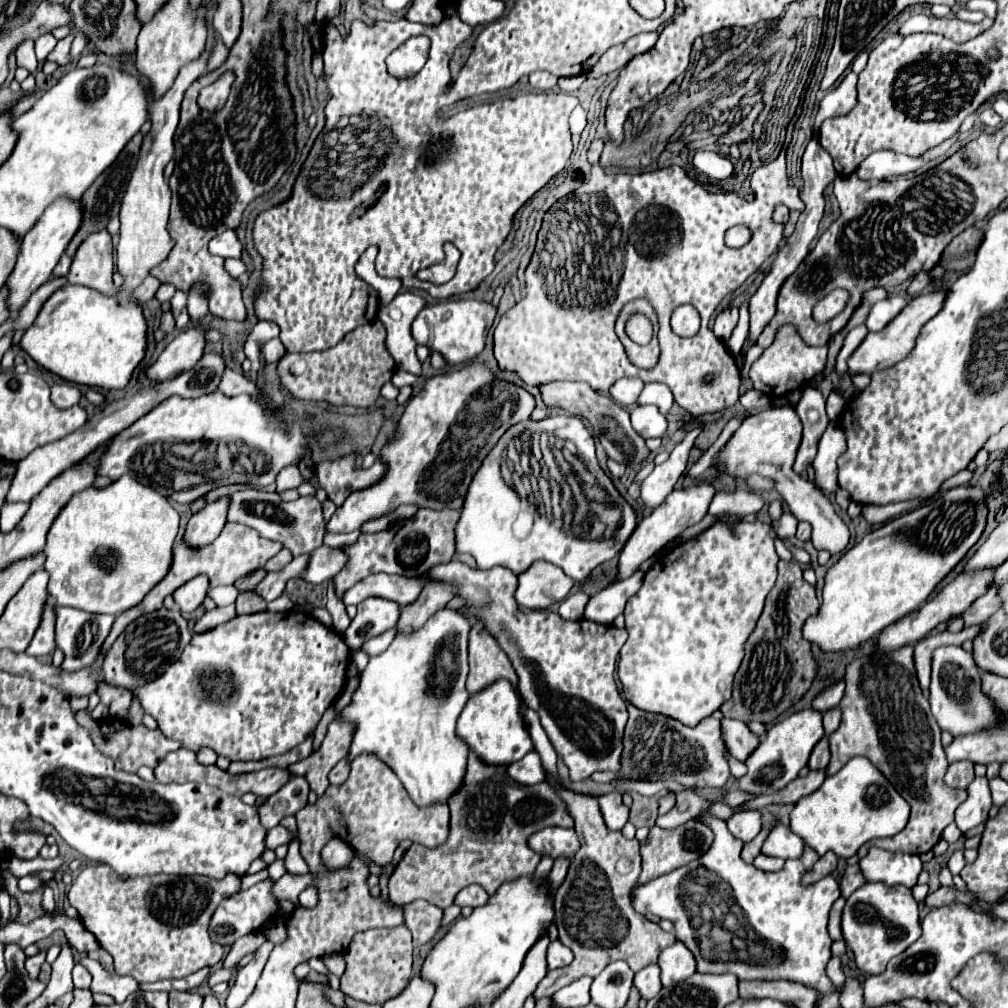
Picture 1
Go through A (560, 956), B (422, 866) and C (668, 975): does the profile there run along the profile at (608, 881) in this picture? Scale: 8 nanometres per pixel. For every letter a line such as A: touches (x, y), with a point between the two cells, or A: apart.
A: touches (570, 950)
B: touches (564, 802)
C: touches (664, 948)

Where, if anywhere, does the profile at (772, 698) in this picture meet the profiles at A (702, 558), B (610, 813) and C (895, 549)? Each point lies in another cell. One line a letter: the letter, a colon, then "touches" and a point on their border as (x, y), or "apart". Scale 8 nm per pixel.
A: touches (750, 635)
B: apart
C: touches (805, 622)

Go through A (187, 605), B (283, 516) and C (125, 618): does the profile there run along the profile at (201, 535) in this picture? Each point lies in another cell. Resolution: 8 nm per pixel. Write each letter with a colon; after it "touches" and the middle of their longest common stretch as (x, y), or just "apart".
A: apart
B: touches (228, 509)
C: touches (204, 544)

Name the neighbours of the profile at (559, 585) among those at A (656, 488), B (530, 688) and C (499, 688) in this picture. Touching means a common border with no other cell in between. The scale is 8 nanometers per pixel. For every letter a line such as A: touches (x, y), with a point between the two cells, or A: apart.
A: apart
B: touches (519, 605)
C: apart

